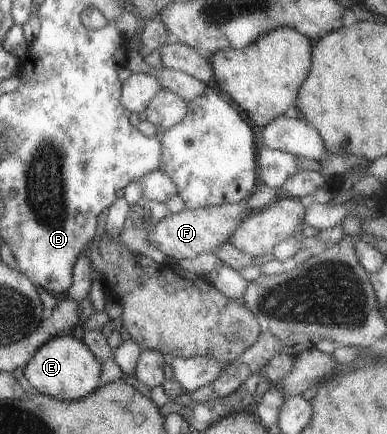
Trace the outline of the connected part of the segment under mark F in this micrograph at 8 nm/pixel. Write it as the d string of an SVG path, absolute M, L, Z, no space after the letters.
M243 203L221 204L207 207L188 209L184 207L178 213L170 213L156 223L147 235L150 247L158 249L163 255L174 260L192 259L200 253L214 252L220 243L228 242L232 229L244 217L251 215L250 210Z

